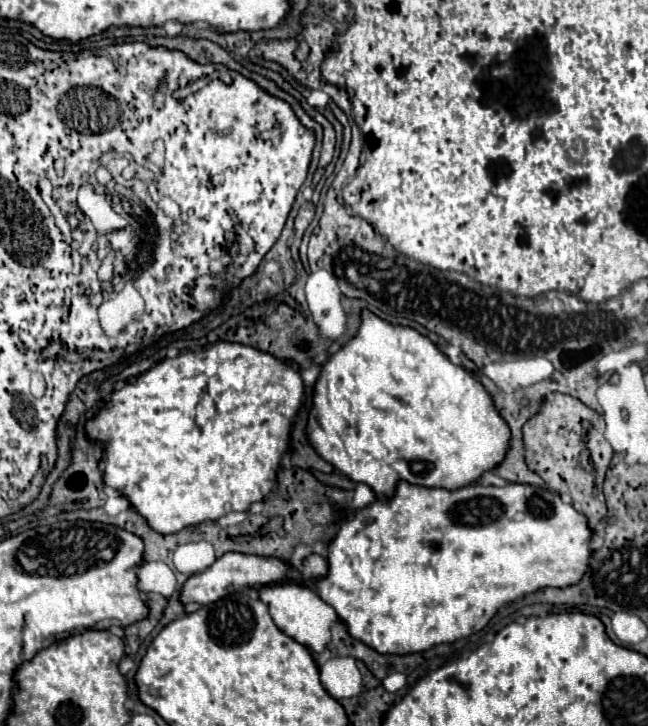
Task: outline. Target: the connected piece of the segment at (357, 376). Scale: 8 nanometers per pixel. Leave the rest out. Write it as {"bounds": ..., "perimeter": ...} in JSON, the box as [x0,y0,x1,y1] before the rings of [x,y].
{"bounds":[306,309,510,497],"perimeter":[[[362,309],[360,319],[356,335],[320,365],[306,425],[308,443],[316,453],[352,477],[352,481],[366,483],[374,493],[386,497],[394,495],[398,481],[458,489],[480,479],[484,471],[494,469],[494,463],[500,463],[502,455],[506,455],[510,431],[498,419],[498,411],[494,411],[484,385],[460,365],[454,365],[416,329],[392,325],[368,309]]]}

